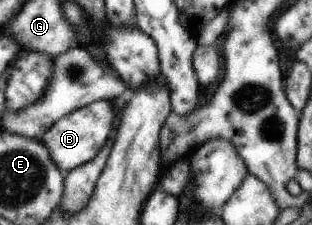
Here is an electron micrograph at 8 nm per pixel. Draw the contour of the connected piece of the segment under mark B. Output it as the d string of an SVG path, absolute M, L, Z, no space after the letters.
M95 101L60 118L43 135L41 142L47 143L47 148L51 151L55 164L59 166L65 176L70 170L85 165L86 162L97 156L102 146L107 144L109 138L113 136L117 124L119 124L118 118L118 108L115 102Z

